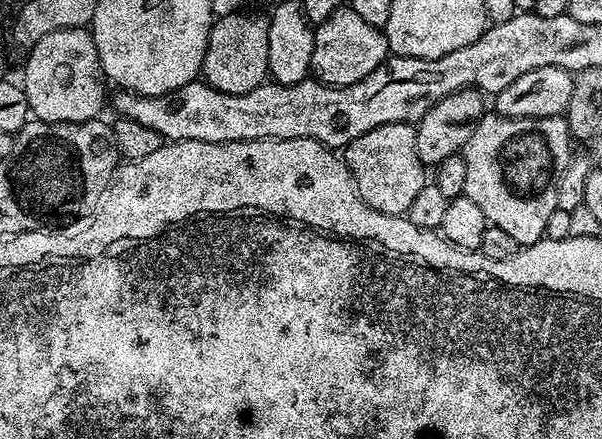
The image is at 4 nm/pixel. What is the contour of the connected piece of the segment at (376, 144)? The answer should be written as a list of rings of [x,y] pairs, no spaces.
[[[388,123],[363,133],[344,148],[343,158],[363,201],[379,213],[404,216],[427,182],[427,168],[417,148],[417,128],[411,123]]]

